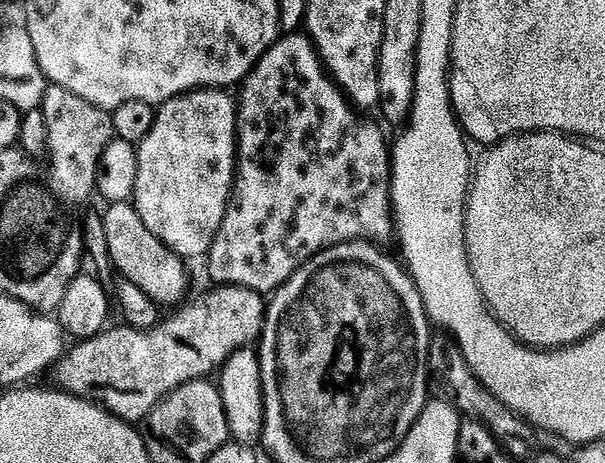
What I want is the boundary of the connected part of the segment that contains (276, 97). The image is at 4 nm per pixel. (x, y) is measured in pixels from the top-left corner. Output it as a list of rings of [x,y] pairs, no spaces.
[[[287,34],[276,40],[274,46],[255,64],[255,69],[247,75],[238,89],[240,92],[235,110],[235,185],[231,188],[231,200],[227,204],[221,230],[217,230],[217,238],[205,257],[207,272],[219,286],[248,288],[260,294],[275,292],[291,275],[294,277],[303,265],[316,259],[319,253],[327,251],[328,248],[364,242],[363,240],[375,244],[371,246],[383,246],[379,244],[387,244],[390,240],[392,243],[397,232],[391,206],[393,152],[389,147],[389,140],[387,144],[386,134],[373,121],[366,120],[363,117],[366,115],[347,99],[343,89],[335,83],[323,61],[319,59],[319,53],[315,51],[310,36],[295,35],[299,34]]]

